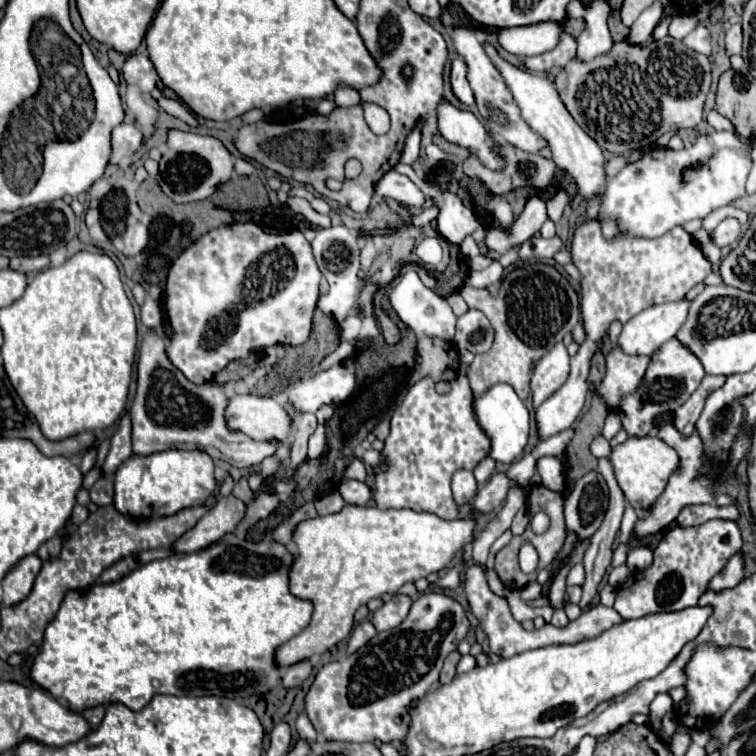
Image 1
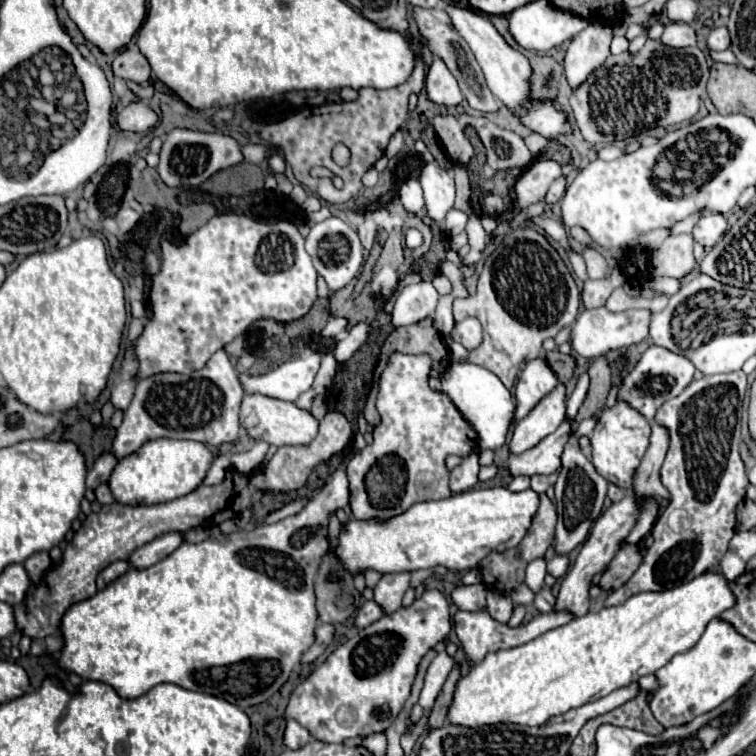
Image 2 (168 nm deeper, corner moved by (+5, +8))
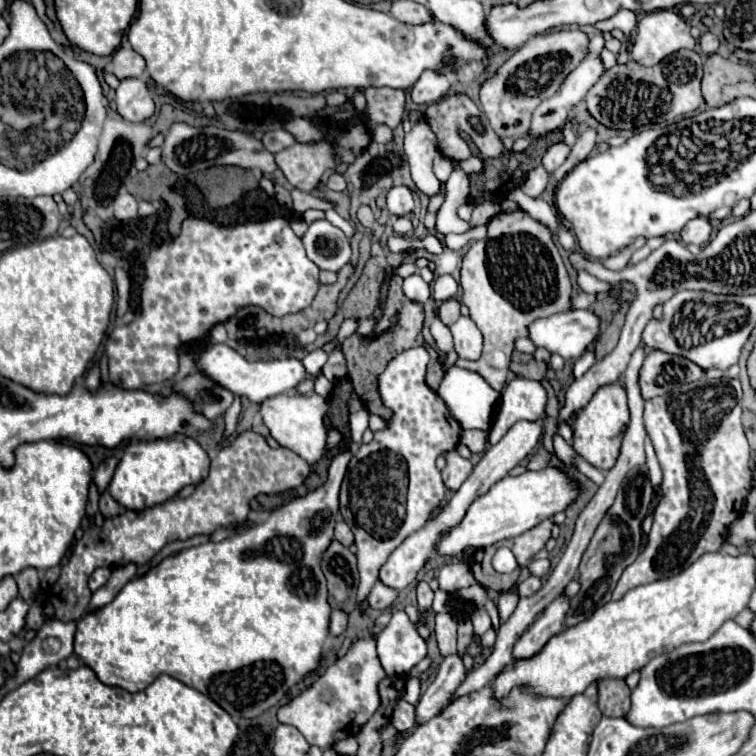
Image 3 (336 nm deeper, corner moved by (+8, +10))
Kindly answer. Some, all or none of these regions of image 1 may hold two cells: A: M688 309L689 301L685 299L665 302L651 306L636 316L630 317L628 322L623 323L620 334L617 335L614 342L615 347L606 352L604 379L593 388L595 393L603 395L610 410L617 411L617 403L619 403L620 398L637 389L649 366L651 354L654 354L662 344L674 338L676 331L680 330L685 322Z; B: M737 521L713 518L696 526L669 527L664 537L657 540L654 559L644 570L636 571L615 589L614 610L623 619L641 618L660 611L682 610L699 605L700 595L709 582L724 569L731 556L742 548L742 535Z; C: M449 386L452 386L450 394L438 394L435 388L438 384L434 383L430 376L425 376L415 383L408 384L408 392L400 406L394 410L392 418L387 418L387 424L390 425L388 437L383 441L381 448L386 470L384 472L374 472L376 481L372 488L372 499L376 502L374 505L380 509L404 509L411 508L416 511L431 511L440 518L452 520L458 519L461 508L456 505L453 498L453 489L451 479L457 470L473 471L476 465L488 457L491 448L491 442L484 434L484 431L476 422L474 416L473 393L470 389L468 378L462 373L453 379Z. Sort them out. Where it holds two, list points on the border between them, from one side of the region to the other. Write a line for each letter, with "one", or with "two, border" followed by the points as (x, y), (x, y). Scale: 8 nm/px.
A: two, border (614, 347), (630, 355), (642, 354), (649, 357)
B: one
C: one

